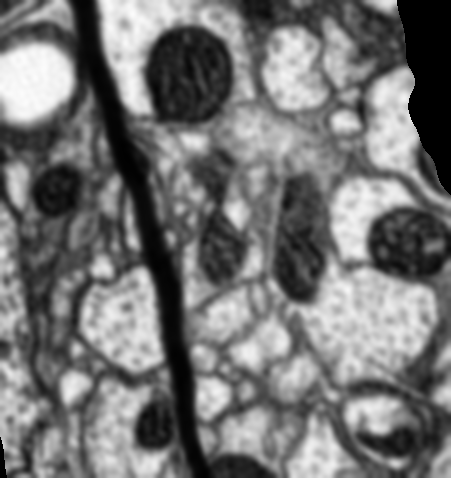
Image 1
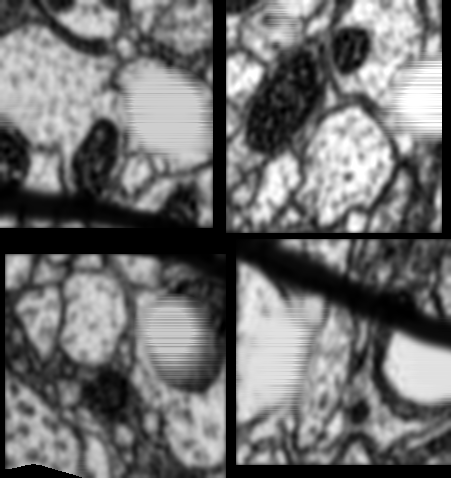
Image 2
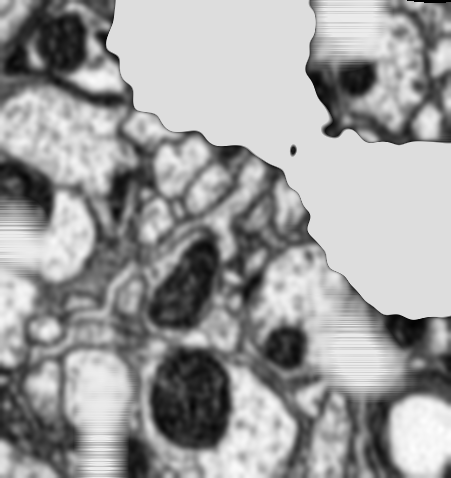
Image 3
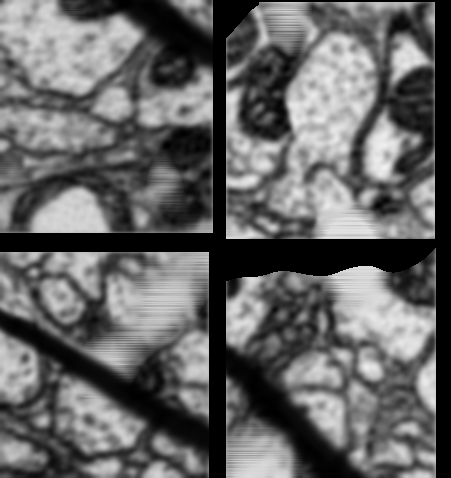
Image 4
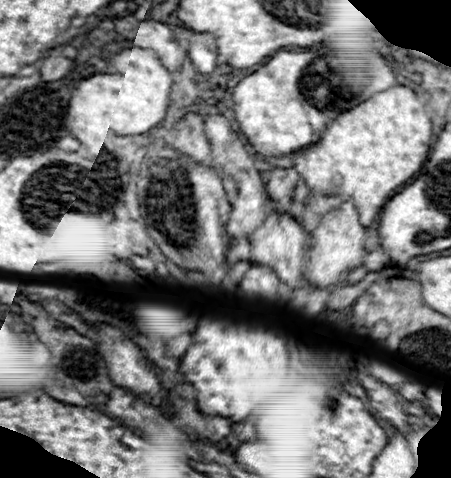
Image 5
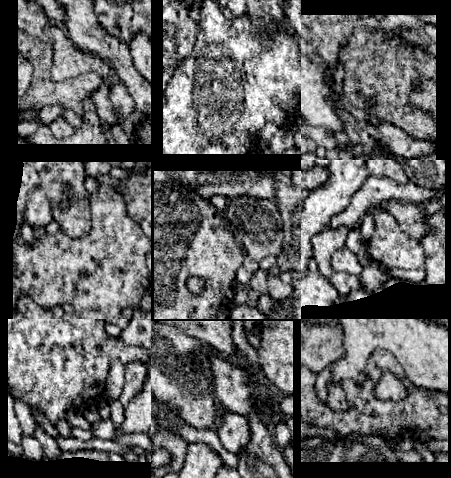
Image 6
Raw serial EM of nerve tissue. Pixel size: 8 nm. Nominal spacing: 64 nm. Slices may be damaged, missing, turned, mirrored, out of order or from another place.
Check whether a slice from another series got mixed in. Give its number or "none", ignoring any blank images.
6

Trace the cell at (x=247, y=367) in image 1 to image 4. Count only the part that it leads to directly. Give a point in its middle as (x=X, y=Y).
(x=80, y=261)

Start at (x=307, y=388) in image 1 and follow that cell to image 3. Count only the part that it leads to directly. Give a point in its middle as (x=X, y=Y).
(x=149, y=124)

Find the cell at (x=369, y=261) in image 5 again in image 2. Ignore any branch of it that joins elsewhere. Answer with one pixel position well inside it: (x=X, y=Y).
(x=127, y=50)

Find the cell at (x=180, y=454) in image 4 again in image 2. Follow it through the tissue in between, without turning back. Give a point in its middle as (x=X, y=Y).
(x=381, y=35)

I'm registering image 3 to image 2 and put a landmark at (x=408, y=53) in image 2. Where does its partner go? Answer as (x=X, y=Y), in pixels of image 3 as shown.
(x=412, y=79)

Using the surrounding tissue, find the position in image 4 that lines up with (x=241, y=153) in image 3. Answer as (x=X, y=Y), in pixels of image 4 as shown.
(x=93, y=340)

